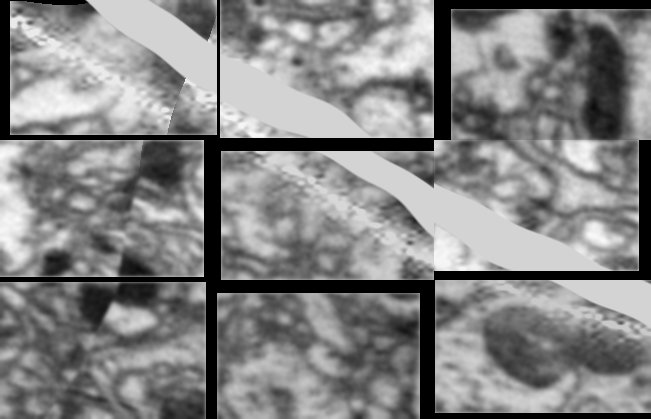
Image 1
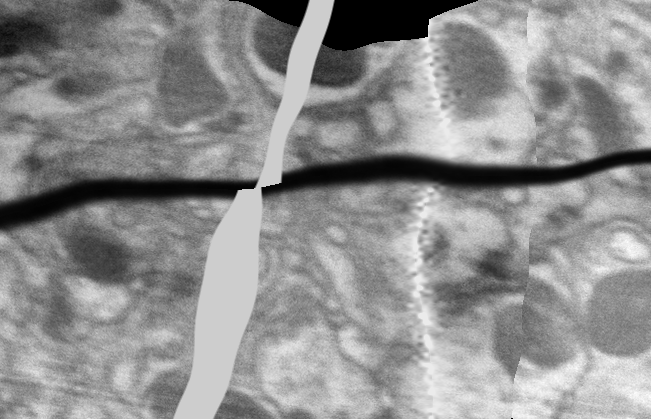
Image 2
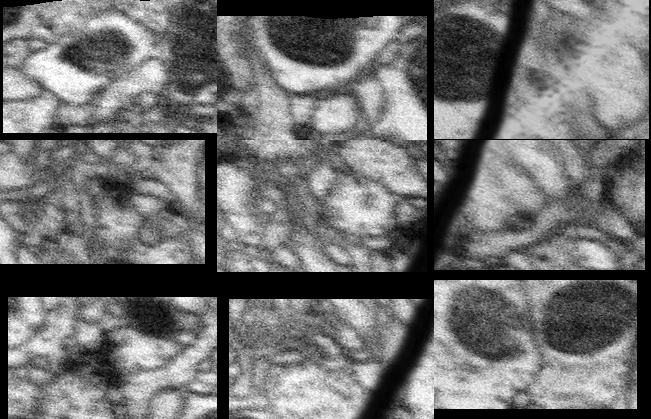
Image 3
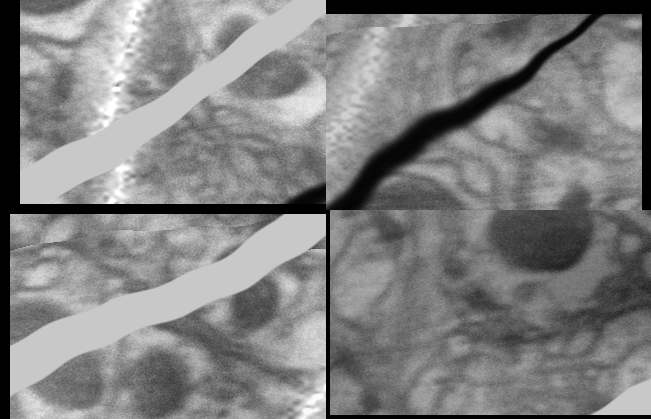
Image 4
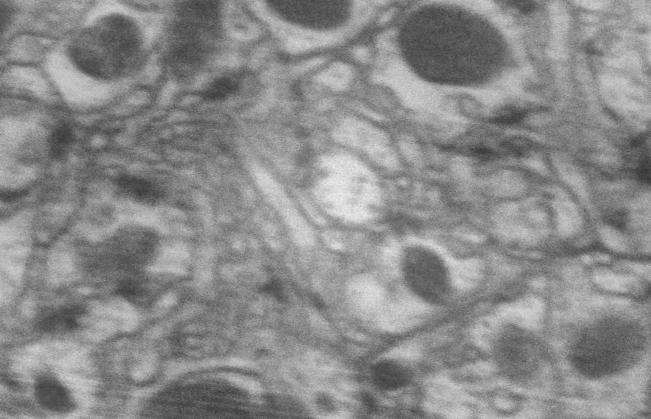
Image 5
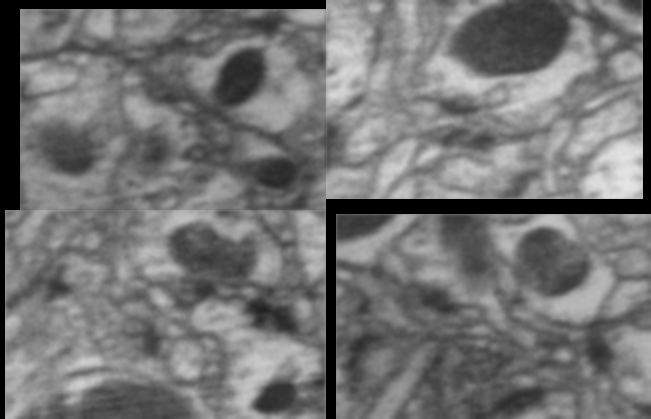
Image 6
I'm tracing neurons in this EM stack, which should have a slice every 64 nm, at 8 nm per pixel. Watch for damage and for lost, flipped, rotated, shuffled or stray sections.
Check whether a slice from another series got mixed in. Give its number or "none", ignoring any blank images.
none

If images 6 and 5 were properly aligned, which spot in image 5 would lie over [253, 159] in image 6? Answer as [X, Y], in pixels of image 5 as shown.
[416, 360]

